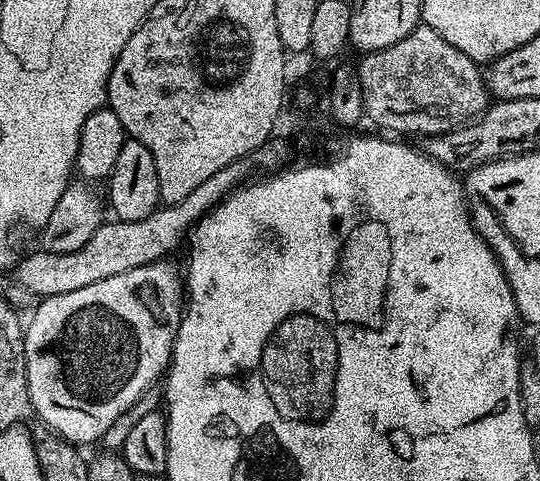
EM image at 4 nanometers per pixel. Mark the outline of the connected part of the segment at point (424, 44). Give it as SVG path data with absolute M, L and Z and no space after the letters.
M420 26L388 48L368 52L357 75L363 88L366 119L388 128L388 133L440 136L478 120L489 107L484 73L474 60L449 46L437 30Z

